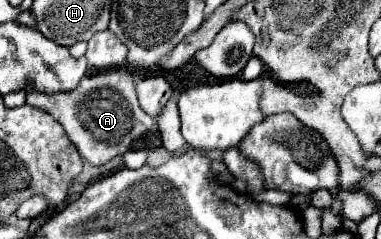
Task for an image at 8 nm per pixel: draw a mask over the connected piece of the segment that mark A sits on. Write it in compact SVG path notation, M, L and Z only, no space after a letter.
M114 69L114 71L104 71L104 73L96 73L90 77L84 77L76 89L72 91L56 91L56 95L48 95L44 91L36 91L32 87L32 83L26 83L26 99L32 107L44 109L48 111L54 119L60 121L60 125L64 127L64 131L68 133L68 137L72 139L72 143L78 147L80 155L90 161L92 165L104 165L108 163L112 157L122 155L124 151L130 149L130 143L144 135L146 131L150 131L154 127L154 119L150 115L146 115L140 105L138 105L138 97L136 97L136 89L134 89L134 77L130 71L126 69Z

